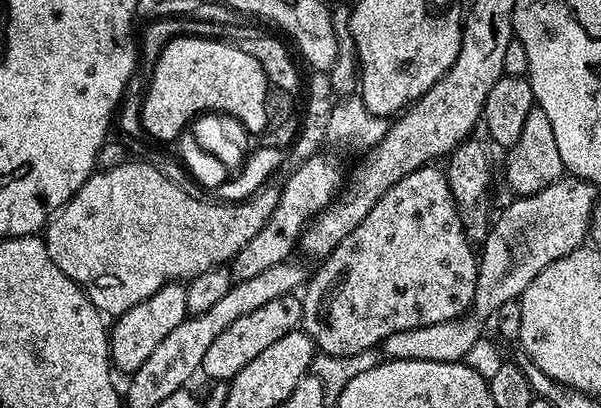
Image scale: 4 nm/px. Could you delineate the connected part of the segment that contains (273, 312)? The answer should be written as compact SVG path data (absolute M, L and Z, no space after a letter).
M290 294L283 298L275 298L275 302L267 302L267 306L259 306L259 310L251 310L251 314L243 314L243 318L235 318L215 342L207 349L207 354L201 363L200 375L210 376L213 380L228 382L247 366L247 362L252 362L267 346L272 346L274 342L279 342L283 334L294 331L301 322L301 298L300 295Z

